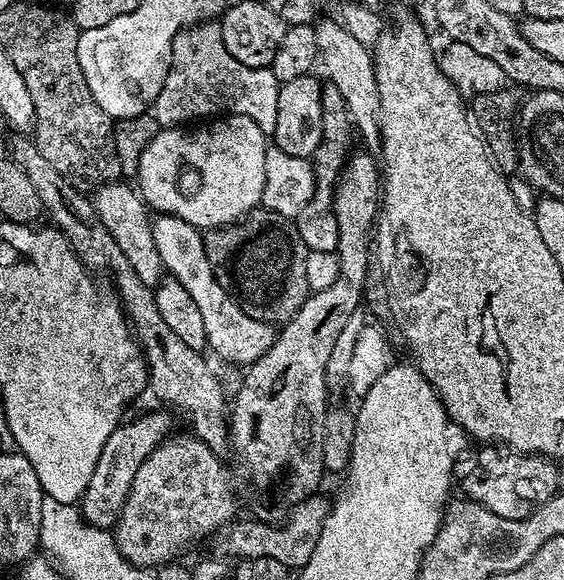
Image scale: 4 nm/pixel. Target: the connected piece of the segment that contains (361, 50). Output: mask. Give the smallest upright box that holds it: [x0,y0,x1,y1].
[316,20,381,146]

